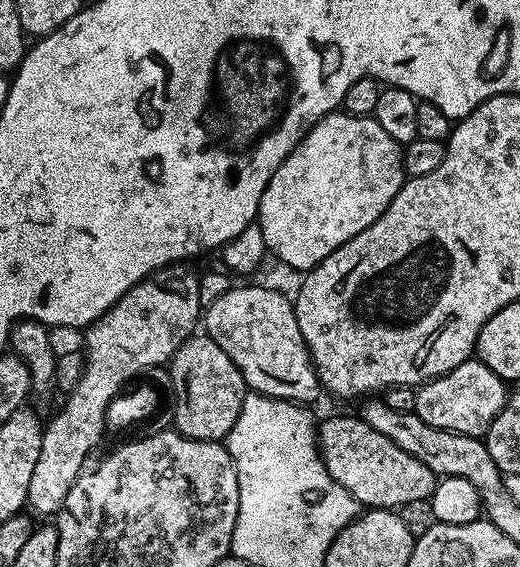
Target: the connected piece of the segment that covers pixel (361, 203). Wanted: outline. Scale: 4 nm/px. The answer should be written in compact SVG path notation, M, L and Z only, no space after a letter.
M327 114L309 128L294 152L290 152L290 156L278 164L278 172L270 176L270 184L266 184L266 192L262 192L258 223L267 249L299 272L313 270L319 262L326 260L326 256L330 256L330 252L346 244L346 240L370 228L370 224L374 224L374 220L386 212L390 200L394 200L405 181L401 143L390 140L382 124L362 114Z

